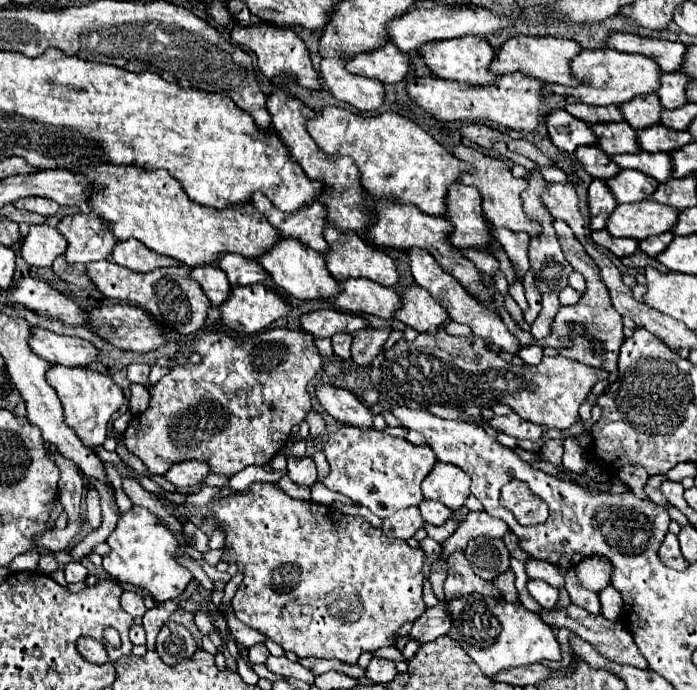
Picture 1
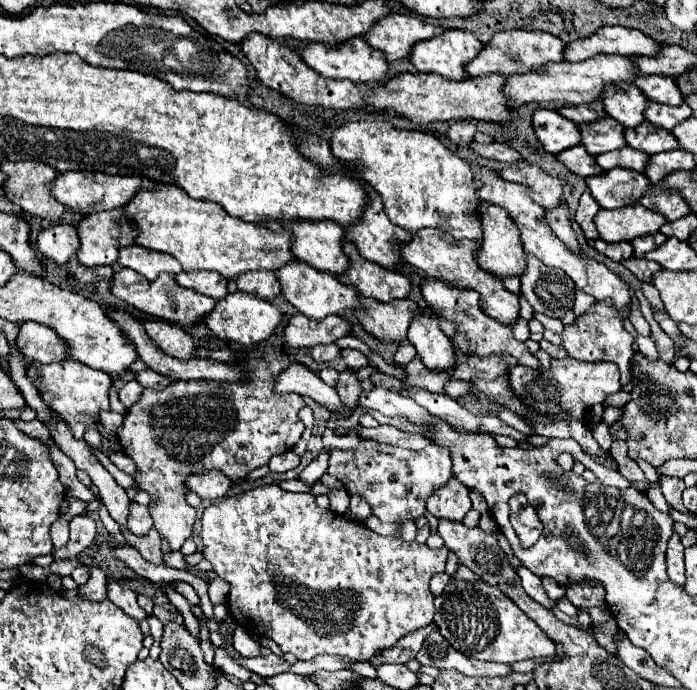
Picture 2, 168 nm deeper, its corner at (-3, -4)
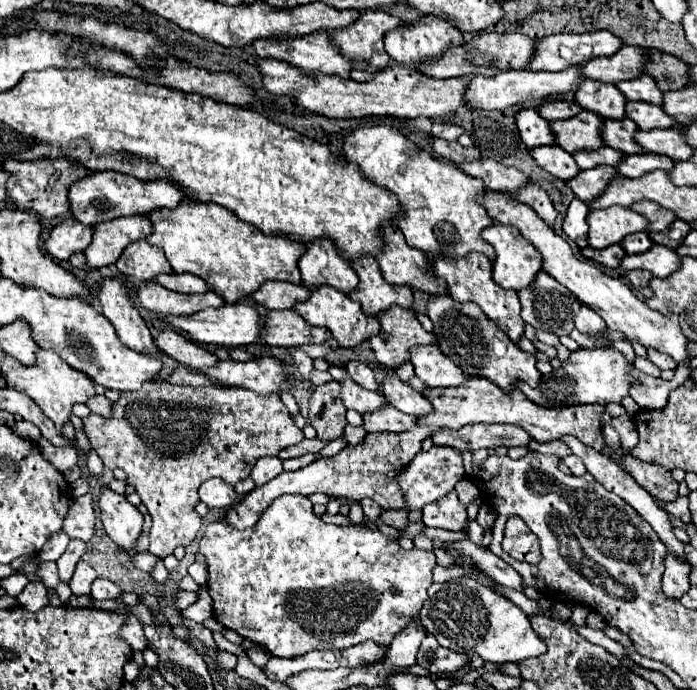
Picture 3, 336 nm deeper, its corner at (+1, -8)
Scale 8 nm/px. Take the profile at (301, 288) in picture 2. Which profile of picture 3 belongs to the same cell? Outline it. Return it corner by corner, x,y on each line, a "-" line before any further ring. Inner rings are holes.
320,285
310,289
310,297
304,303
296,303
294,311
302,315
314,327
326,327
332,331
332,337
338,341
340,347
356,347
364,339
380,333
380,323
376,317
366,315
360,309
360,303
352,301
346,293
340,293
328,285

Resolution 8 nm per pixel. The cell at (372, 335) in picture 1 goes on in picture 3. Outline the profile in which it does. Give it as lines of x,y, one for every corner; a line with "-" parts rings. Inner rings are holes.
328,381
314,389
310,399
310,421
312,427
318,431
320,439
334,441
344,433
346,421
346,407
340,397
340,383

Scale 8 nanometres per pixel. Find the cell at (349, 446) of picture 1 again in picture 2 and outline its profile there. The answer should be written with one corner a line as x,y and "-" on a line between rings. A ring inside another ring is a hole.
360,441
358,449
352,451
340,451
334,449
330,453
330,467
328,473
336,479
340,479
352,495
362,495
366,501
372,505
374,515
380,521
414,521
424,515
426,511
426,499
446,485
446,481
452,477
452,457
448,449
440,449
438,445
430,445
422,451
412,451
412,449
402,449
394,445
384,445
378,441

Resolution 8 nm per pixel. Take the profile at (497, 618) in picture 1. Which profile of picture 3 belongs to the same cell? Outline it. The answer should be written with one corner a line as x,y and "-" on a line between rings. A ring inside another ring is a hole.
470,577
434,583
428,589
428,599
422,605
420,621
442,647
464,655
480,655
490,663
518,663
546,651
544,641
532,631
528,615
504,595
476,585

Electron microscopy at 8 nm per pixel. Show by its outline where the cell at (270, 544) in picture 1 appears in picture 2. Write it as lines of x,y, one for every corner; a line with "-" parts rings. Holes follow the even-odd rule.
262,485
256,489
250,489
242,495
236,497
226,497
224,501
216,501
210,507
204,509
202,515
202,555
214,565
216,575
220,575
224,581
230,583
230,593
228,593
228,611
234,617
234,621
244,627
248,633
254,635
266,635
270,637
284,653
296,655
296,659
312,659
316,655
338,655
338,657
348,657
352,661
370,661
370,657
378,649
386,649
396,645
400,637
406,633
412,633
416,629
422,629
424,625
432,623
434,617
434,595
430,593
430,579
436,573
444,571
448,549
430,549
428,545
420,545
416,541
400,541
398,537
382,537
376,535
372,529
358,521
350,521
344,515
338,515
330,509
320,509
316,505
314,495
310,493
290,493
280,489
278,485

